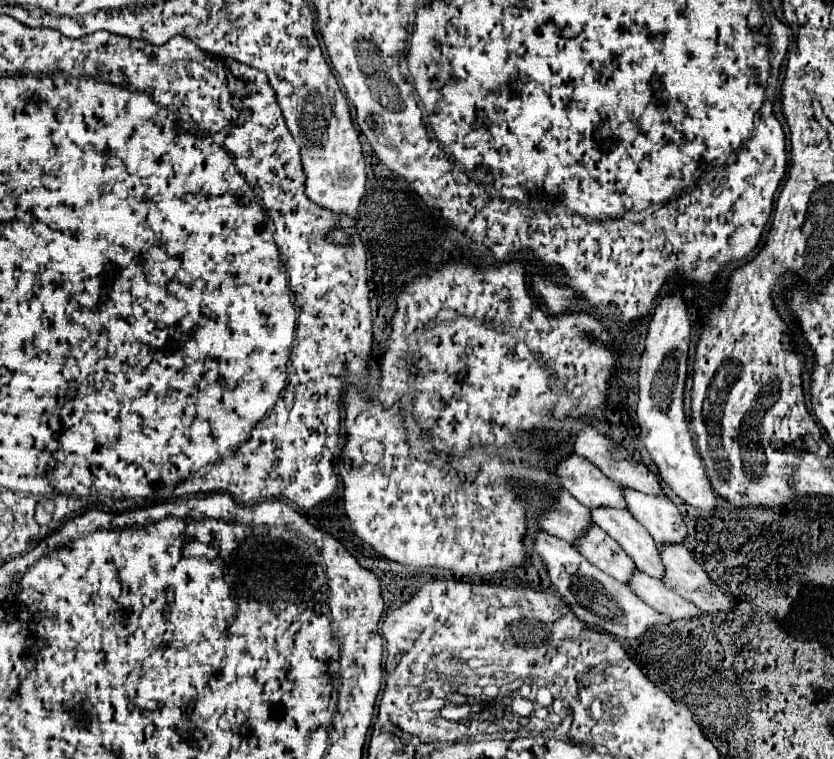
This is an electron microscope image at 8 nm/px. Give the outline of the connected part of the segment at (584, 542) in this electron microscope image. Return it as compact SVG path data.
M589 522L589 528L581 538L577 538L575 548L599 570L607 572L609 576L617 578L619 582L627 582L631 572L635 570L633 560L627 556L627 552L607 534L597 528L597 524Z

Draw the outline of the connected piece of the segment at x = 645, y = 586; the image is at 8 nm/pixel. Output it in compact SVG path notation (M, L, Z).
M639 570L633 572L633 580L627 584L645 604L655 608L661 614L667 614L671 618L693 618L699 616L701 610L691 604L689 600L683 600L669 588L665 588L657 578L651 578Z

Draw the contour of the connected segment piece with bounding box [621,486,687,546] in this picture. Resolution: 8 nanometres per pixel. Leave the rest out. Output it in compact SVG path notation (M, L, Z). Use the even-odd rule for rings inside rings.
M621 486L621 490L625 492L627 510L647 528L657 546L683 542L687 528L669 496L647 496L645 492L637 492L635 488L625 486Z

